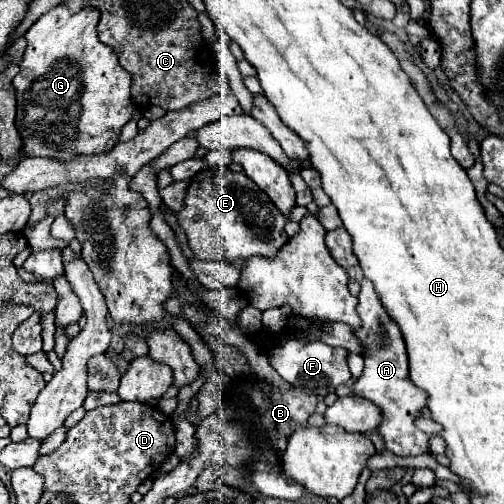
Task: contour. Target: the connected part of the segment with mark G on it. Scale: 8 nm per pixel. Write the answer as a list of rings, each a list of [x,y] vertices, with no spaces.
[[[61,2],[27,30],[27,50],[19,62],[19,74],[13,78],[13,86],[17,90],[15,126],[23,140],[23,156],[67,162],[83,154],[111,152],[119,142],[121,128],[131,120],[135,110],[129,94],[131,76],[127,76],[119,66],[113,48],[99,42],[95,30],[97,22],[99,14],[93,8],[83,8],[79,14],[67,14]]]

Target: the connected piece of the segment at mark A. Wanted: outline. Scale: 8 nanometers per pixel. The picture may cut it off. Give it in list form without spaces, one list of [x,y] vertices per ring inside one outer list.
[[[357,268],[347,270],[351,278],[361,280],[361,294],[359,294],[359,304],[357,304],[357,314],[363,320],[363,328],[357,330],[355,334],[359,336],[365,352],[365,370],[361,378],[355,380],[353,384],[353,394],[372,400],[383,414],[383,424],[379,426],[379,432],[383,434],[385,448],[397,456],[417,456],[429,452],[429,436],[419,430],[417,436],[417,426],[415,420],[421,416],[421,410],[427,406],[427,392],[417,388],[411,378],[409,378],[409,366],[407,366],[407,350],[405,342],[401,336],[399,326],[391,320],[391,316],[385,312],[373,282],[363,278],[363,274]]]

